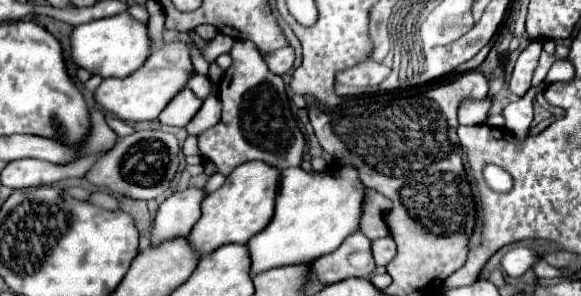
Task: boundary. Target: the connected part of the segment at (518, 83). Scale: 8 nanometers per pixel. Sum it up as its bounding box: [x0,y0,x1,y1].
[510,42,542,96]

